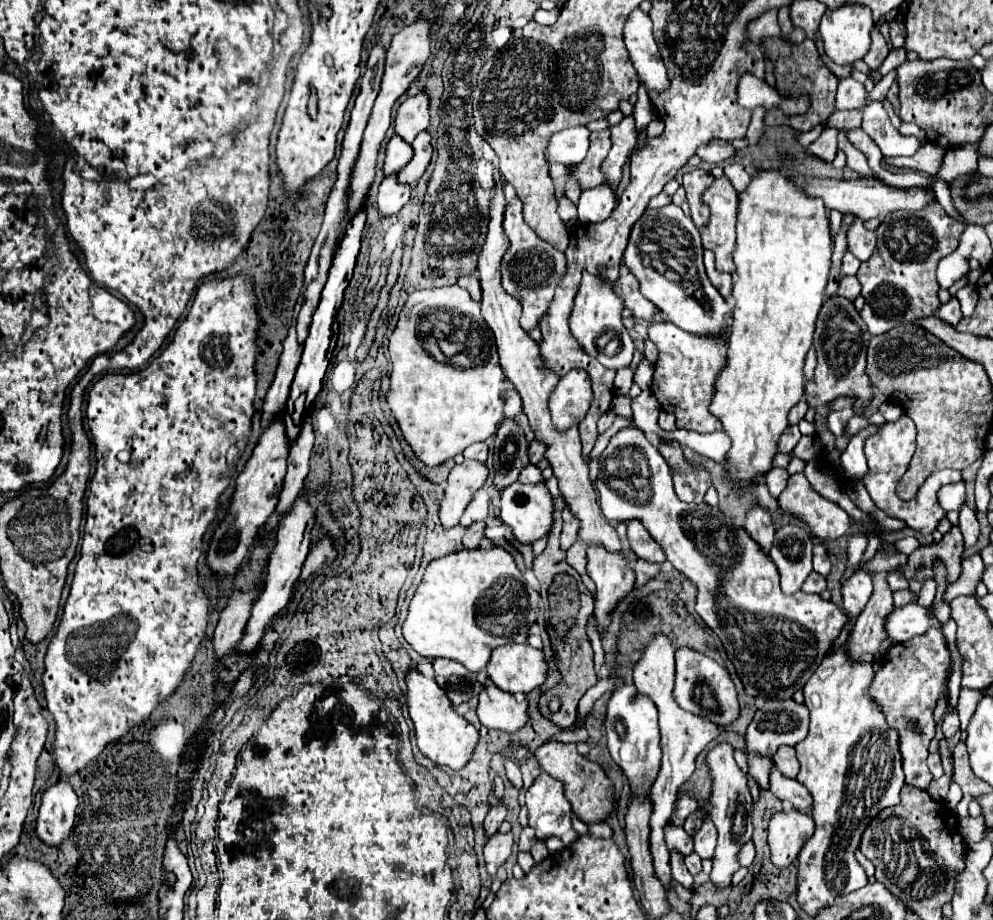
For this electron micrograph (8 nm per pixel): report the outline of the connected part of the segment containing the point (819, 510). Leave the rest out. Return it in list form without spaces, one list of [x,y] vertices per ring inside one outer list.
[[[802,472],[790,476],[778,500],[784,510],[800,516],[818,538],[836,540],[848,530],[848,514],[838,504],[814,492]]]

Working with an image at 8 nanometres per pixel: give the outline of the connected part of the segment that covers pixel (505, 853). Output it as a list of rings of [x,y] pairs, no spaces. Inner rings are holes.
[[[496,832],[492,838],[488,838],[484,846],[484,860],[486,860],[486,870],[490,876],[496,874],[496,870],[508,860],[512,850],[512,832]]]

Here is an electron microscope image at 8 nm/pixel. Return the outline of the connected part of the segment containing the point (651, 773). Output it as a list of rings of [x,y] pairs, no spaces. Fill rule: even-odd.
[[[634,685],[619,687],[606,706],[606,736],[608,736],[608,750],[612,760],[622,768],[630,782],[630,792],[646,798],[648,790],[652,788],[658,768],[660,768],[660,732],[658,732],[658,708],[648,698],[638,694]]]

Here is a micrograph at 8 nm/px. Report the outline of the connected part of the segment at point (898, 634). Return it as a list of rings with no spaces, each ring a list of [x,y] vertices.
[[[906,604],[894,608],[886,618],[886,634],[894,642],[906,642],[916,634],[924,634],[930,626],[938,626],[938,620],[928,616],[928,610],[918,604]]]

